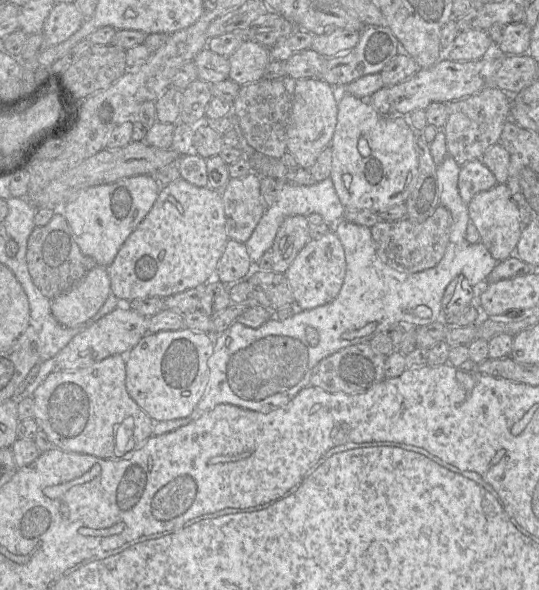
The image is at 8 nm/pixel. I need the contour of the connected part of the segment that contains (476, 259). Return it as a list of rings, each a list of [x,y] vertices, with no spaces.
[[[451,155],[437,165],[437,177],[440,183],[440,204],[446,207],[452,216],[452,227],[449,243],[439,263],[429,269],[415,273],[397,271],[386,265],[377,255],[371,229],[339,220],[333,231],[340,239],[346,259],[346,273],[343,285],[335,299],[331,302],[308,310],[296,310],[285,320],[274,316],[257,328],[233,322],[223,333],[214,336],[214,351],[208,360],[208,388],[193,410],[185,417],[167,421],[154,422],[153,436],[172,432],[197,420],[203,414],[217,406],[236,406],[256,412],[270,412],[279,409],[293,399],[302,389],[310,385],[313,368],[323,358],[346,347],[369,343],[376,335],[393,325],[409,325],[412,328],[438,321],[442,317],[442,298],[448,284],[457,276],[463,275],[471,286],[485,283],[488,275],[498,264],[482,242],[471,244],[466,239],[469,224],[469,210],[458,189],[458,177],[461,166]]]

